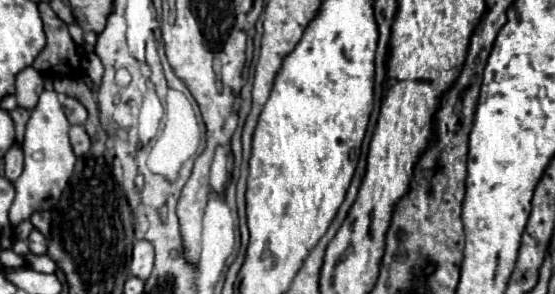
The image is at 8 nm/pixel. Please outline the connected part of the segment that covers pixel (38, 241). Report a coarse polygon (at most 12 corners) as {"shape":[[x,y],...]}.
{"shape":[[39,230],[29,234],[29,250],[45,254],[47,240]]}

